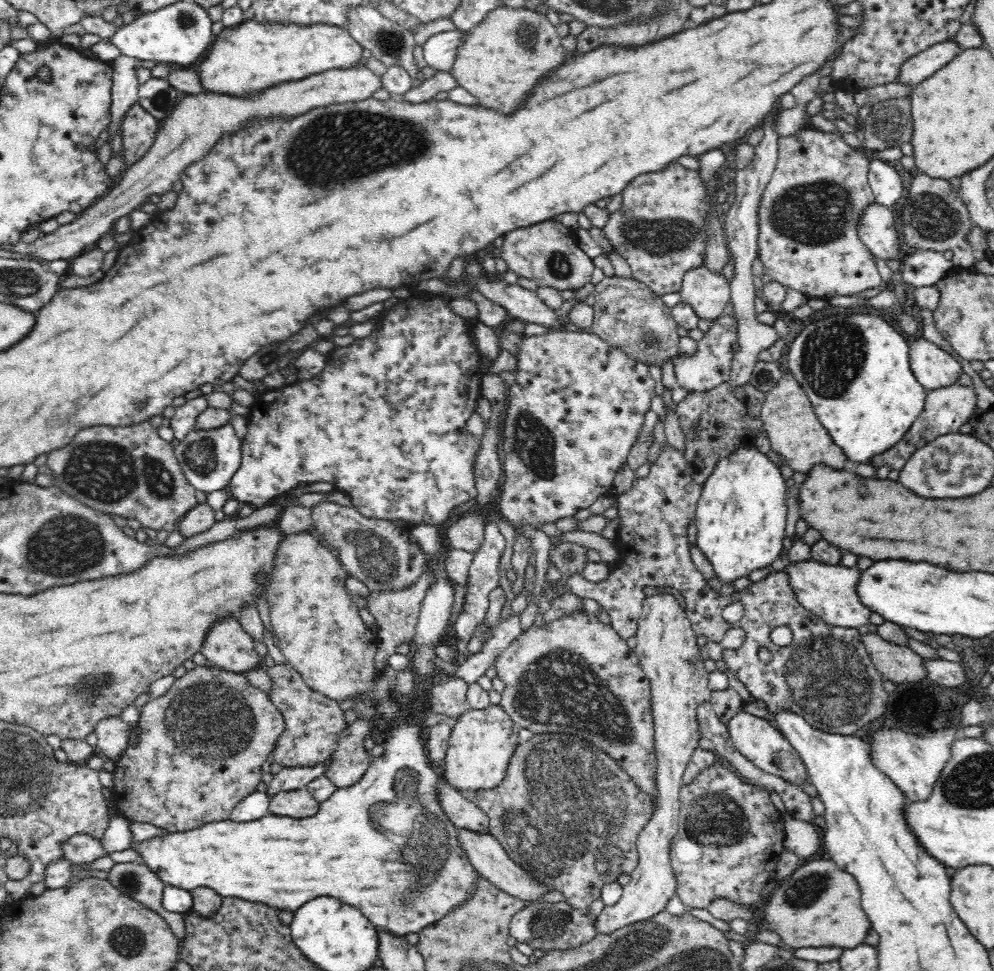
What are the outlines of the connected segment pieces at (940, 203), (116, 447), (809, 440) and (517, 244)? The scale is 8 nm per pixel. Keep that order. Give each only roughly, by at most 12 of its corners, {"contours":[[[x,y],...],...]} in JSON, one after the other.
{"contours":[[[920,173],[896,211],[901,242],[972,268],[974,224],[948,180]],[[144,421],[48,453],[82,504],[171,533],[202,500]],[[792,374],[760,410],[771,449],[795,472],[844,468]],[[555,220],[504,235],[501,257],[538,287],[590,286],[597,266]]]}

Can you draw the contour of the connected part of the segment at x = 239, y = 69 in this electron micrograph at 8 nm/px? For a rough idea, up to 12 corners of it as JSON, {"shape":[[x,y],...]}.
{"shape":[[331,24],[224,27],[203,90],[246,98],[362,64]]}

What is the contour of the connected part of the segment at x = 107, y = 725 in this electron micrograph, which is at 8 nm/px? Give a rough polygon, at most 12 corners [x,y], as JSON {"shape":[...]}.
{"shape":[[120,717],[95,726],[98,750],[114,762],[129,746],[130,727]]}

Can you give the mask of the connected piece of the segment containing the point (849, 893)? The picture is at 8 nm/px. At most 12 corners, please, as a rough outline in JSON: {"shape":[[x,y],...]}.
{"shape":[[804,862],[765,899],[758,931],[793,949],[856,948],[858,882]]}

